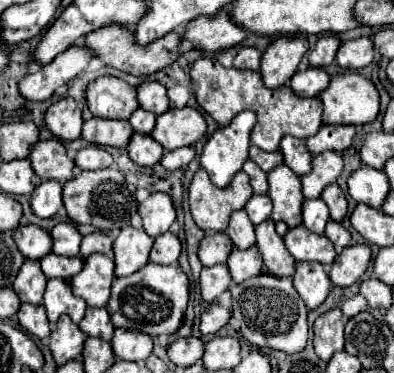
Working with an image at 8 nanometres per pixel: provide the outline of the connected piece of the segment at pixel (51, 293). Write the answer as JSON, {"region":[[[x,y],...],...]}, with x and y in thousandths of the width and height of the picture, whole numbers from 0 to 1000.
{"region":[[[157,745],[122,751],[117,783],[112,783],[112,826],[127,863],[142,863],[152,842],[173,842],[183,863],[203,863],[218,836],[218,810],[183,788],[178,761]]]}

